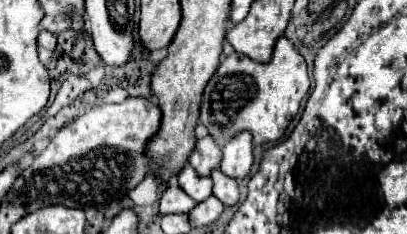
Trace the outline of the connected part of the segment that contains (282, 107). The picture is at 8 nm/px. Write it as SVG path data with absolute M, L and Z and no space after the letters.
M282 35L274 45L274 53L268 63L252 61L236 51L222 59L216 73L204 87L200 121L208 127L210 135L220 145L224 145L240 131L250 131L254 137L254 145L272 143L286 133L288 123L298 113L308 89L310 77L306 71L306 61Z

